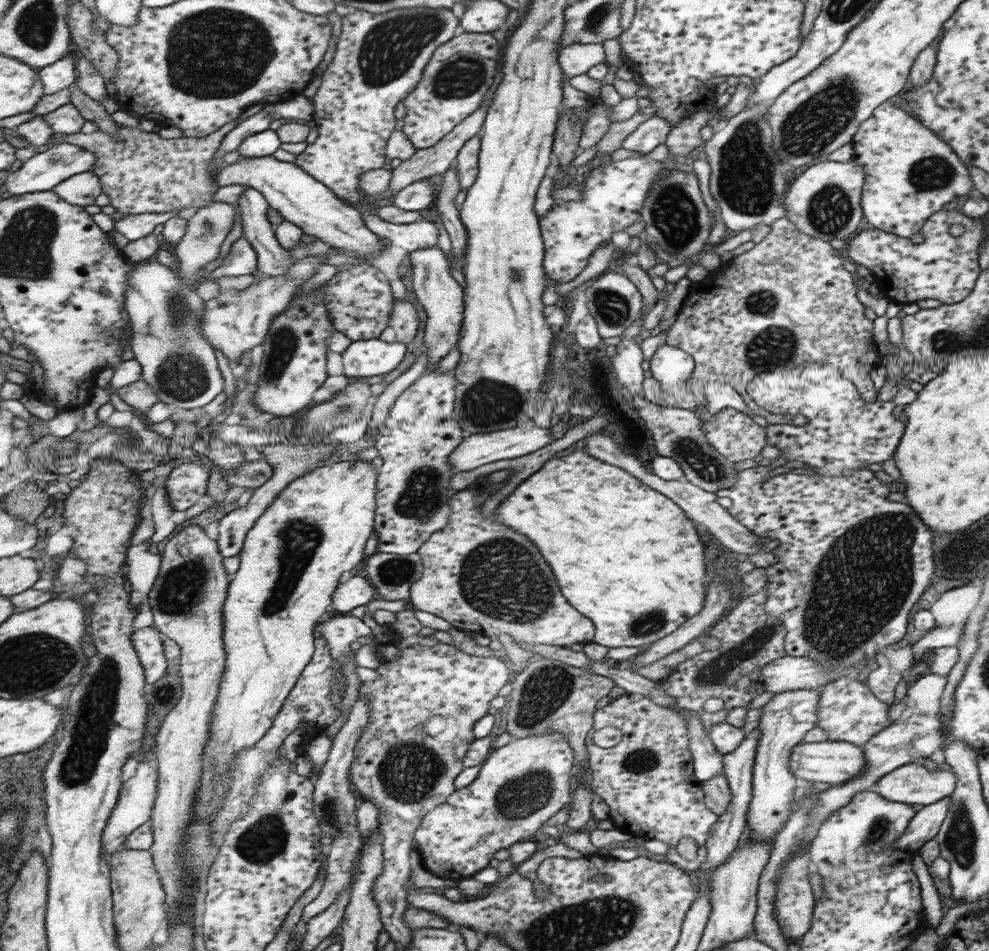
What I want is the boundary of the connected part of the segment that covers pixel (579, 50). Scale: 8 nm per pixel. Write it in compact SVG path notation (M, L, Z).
M569 44L558 52L558 63L562 74L565 76L577 76L583 74L599 64L605 58L602 44Z

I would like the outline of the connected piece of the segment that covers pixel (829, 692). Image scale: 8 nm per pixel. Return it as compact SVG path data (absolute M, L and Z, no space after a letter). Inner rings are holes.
M839 676L819 687L815 726L828 736L829 741L843 741L860 747L868 738L891 725L887 718L889 705L881 702L869 687L852 676Z

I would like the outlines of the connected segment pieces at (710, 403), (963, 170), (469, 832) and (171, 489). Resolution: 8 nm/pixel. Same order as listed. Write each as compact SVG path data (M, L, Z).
M705 383L702 393L706 400L706 411L710 415L714 415L722 408L732 408L746 415L750 412L754 413L745 407L739 393L728 383Z
M887 102L879 104L870 118L858 124L851 144L853 146L852 162L862 166L864 170L864 183L860 194L863 218L873 228L899 235L899 238L908 238L911 234L917 233L931 214L941 210L953 198L965 196L973 188L966 164L961 162L950 146L917 119Z
M560 732L513 738L511 742L493 749L480 766L475 779L426 814L416 830L414 838L422 857L421 864L439 878L456 882L467 879L467 876L489 866L496 850L527 840L539 831L546 820L569 805L574 787L575 758L570 744Z
M197 464L174 469L166 480L170 503L175 511L186 511L208 492L210 470Z

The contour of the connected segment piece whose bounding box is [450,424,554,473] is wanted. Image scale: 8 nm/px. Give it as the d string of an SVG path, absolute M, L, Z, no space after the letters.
M521 424L517 427L496 430L492 433L465 434L463 442L450 454L450 464L457 473L470 471L477 466L492 463L499 460L514 459L530 454L554 442L547 429L533 425Z

